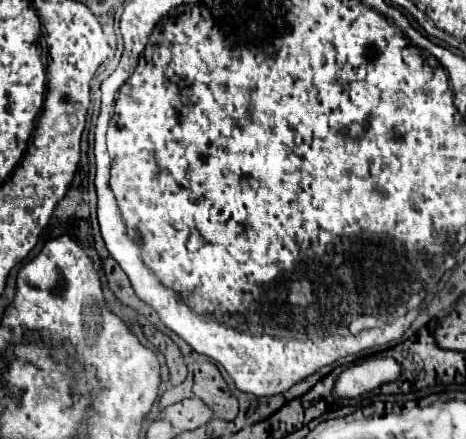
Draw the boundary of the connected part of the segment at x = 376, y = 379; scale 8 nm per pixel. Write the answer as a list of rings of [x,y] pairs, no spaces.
[[[367,357],[341,371],[333,385],[333,397],[353,399],[375,387],[397,381],[401,377],[401,363],[393,357]]]

